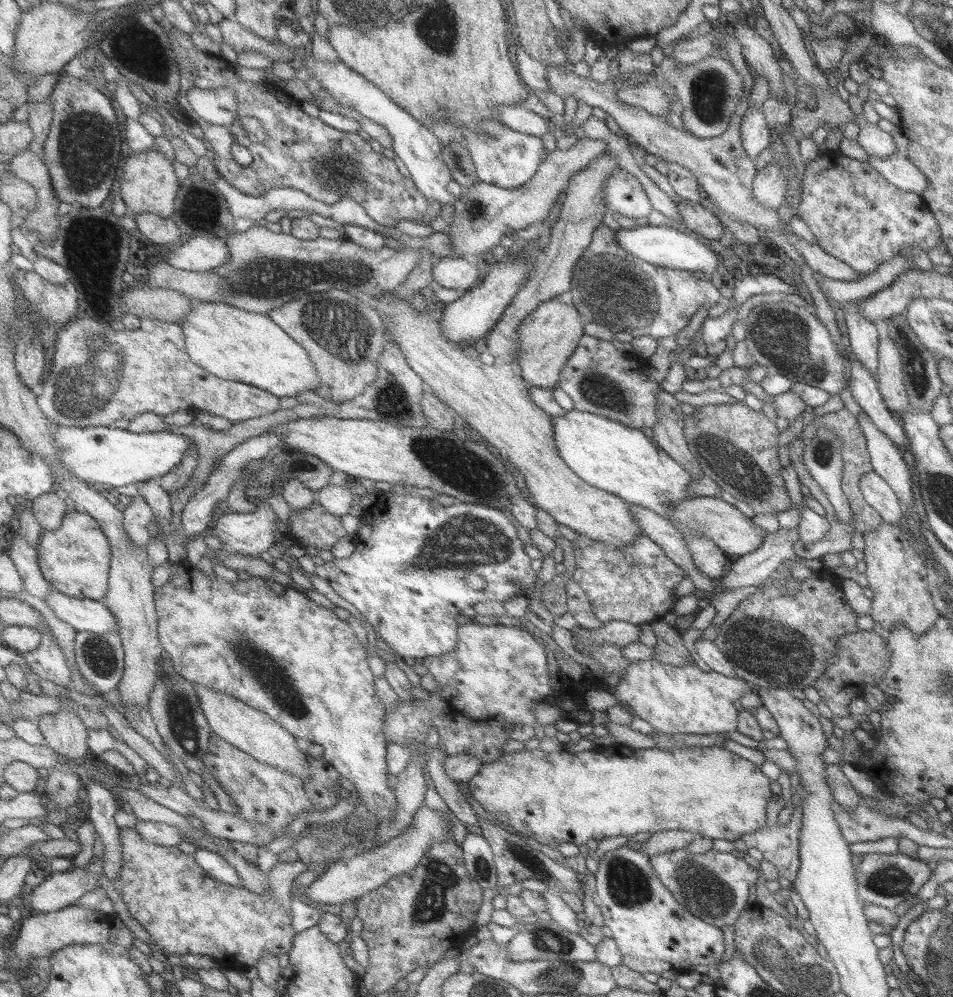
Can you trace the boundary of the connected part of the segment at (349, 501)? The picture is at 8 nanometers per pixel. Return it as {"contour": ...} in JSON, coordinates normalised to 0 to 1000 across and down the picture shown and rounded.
{"contour":[[[371,481],[364,482],[362,487],[344,486],[338,491],[331,491],[331,503],[339,508],[339,512],[343,512],[345,516],[352,518],[366,517],[369,510],[371,494]]]}

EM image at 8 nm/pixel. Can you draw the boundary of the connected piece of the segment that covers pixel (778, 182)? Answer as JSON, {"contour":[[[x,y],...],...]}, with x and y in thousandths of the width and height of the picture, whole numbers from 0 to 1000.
{"contour":[[[810,158],[801,170],[793,172],[787,188],[789,200],[801,209],[815,211],[823,205],[824,180],[817,163]]]}

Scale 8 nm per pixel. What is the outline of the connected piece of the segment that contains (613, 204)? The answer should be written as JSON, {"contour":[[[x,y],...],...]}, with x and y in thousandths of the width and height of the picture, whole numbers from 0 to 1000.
{"contour":[[[645,169],[635,180],[635,206],[637,215],[650,215],[672,221],[684,210],[668,179],[654,170]]]}

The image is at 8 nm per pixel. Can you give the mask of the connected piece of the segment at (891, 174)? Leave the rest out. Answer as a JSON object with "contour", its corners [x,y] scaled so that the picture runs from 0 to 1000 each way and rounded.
{"contour":[[[939,154],[929,159],[910,156],[910,164],[943,191],[965,196],[973,190],[974,183],[970,175],[959,169],[950,155]]]}

